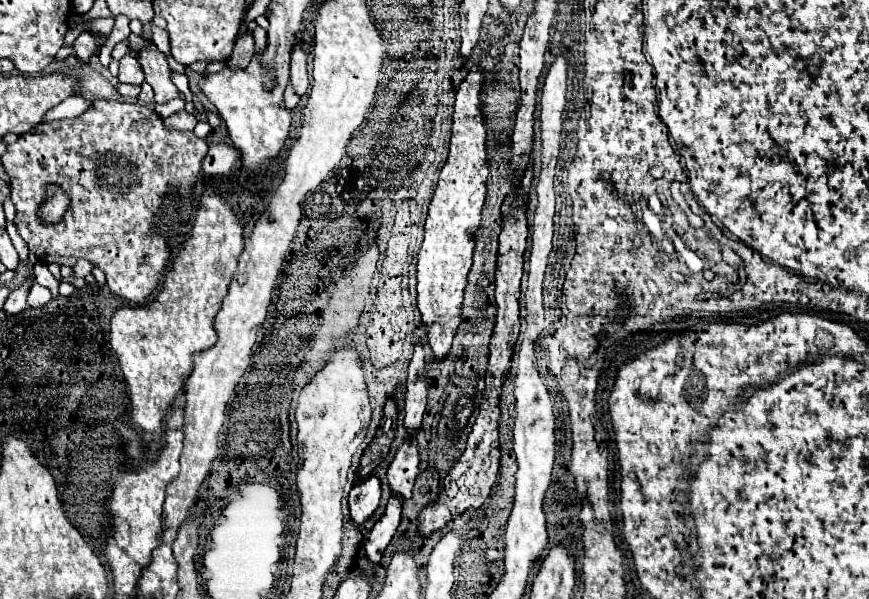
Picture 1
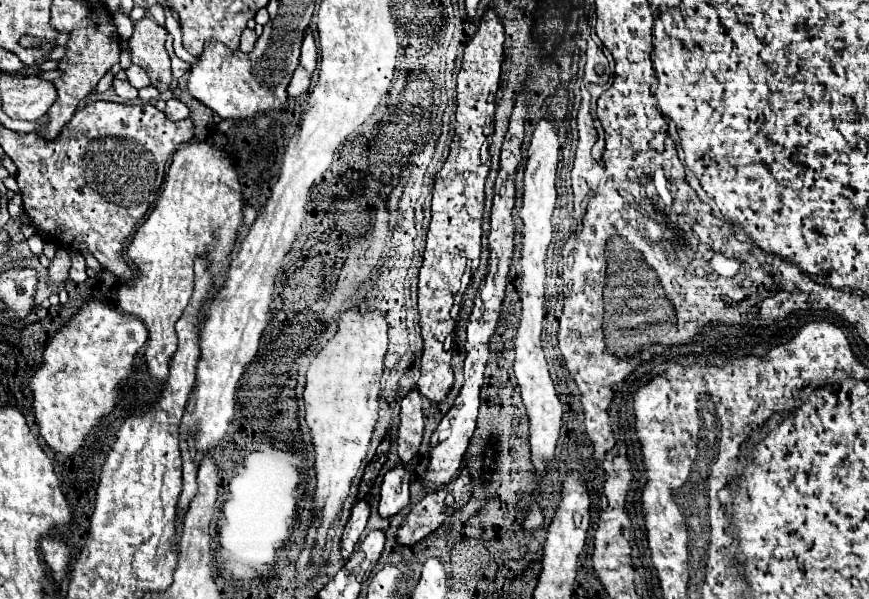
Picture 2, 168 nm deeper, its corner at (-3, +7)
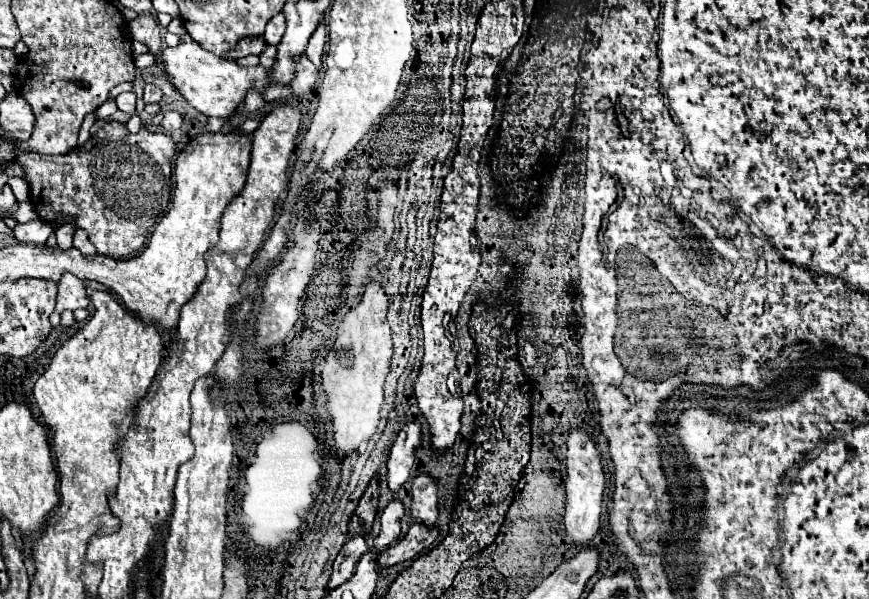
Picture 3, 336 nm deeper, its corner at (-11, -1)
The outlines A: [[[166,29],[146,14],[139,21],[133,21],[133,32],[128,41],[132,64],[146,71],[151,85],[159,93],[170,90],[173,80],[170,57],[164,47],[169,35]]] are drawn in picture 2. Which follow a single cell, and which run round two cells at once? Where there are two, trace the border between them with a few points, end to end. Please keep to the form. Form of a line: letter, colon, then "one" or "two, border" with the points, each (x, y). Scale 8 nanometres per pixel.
A: one

